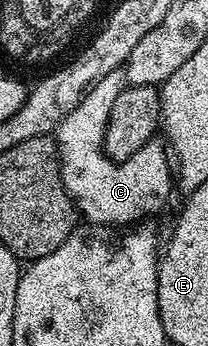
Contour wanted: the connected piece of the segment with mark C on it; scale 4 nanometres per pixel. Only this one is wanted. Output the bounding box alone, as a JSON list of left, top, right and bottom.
[56,71,176,226]

